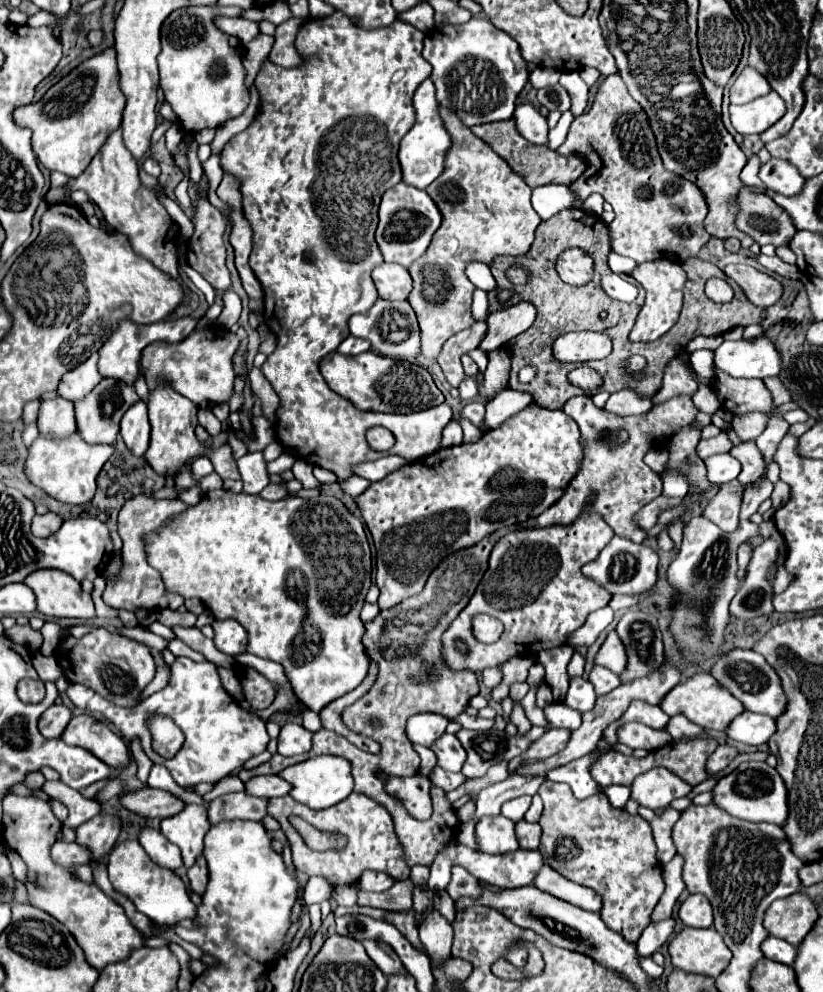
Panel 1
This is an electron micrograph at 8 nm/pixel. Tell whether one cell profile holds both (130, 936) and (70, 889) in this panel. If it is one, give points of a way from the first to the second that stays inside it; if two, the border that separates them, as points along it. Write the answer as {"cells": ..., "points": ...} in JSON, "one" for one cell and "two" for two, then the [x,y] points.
{"cells":"one","points":[[125,928],[104,932]]}

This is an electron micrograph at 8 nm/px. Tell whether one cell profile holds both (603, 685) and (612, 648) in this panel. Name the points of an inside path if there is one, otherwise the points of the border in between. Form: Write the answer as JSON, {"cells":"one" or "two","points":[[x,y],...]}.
{"cells":"two","points":[[595,665],[609,668],[609,670],[612,670],[615,674],[619,675]]}

